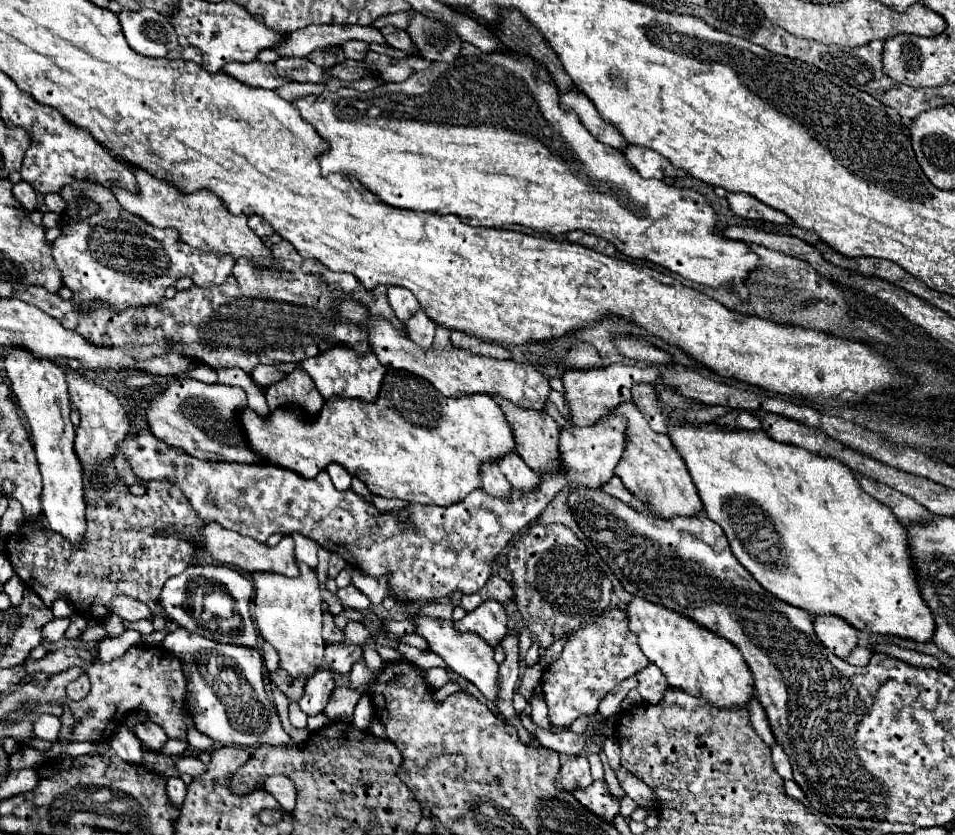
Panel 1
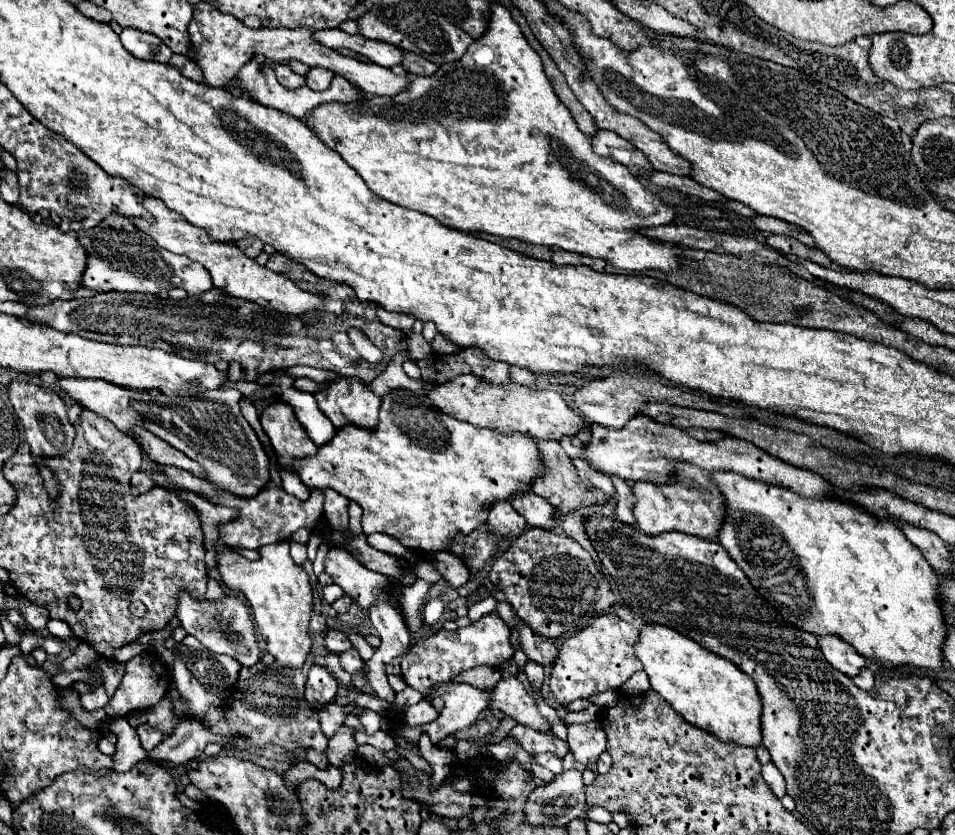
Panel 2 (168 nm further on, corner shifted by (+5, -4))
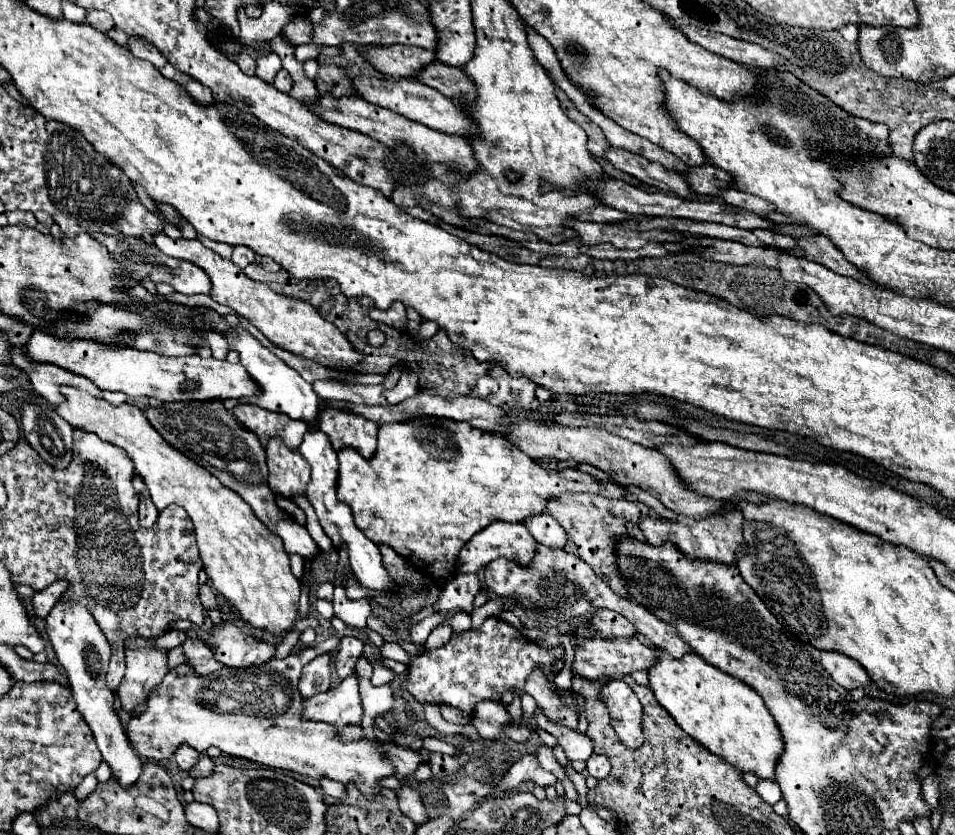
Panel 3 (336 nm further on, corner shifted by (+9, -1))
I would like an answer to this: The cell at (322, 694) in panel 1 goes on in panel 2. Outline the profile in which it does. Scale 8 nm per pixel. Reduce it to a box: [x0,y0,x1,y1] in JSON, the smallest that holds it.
[304,665,338,709]

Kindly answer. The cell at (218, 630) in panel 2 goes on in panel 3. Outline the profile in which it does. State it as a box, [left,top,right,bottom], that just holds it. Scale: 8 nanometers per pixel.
[192,620,274,668]

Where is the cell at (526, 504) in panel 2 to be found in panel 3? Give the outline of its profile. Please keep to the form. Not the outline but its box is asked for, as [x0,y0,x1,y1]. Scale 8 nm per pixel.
[522,514,568,548]

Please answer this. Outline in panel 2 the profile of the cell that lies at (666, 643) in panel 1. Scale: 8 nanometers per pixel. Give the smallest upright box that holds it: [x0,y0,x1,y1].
[634,625,762,749]

